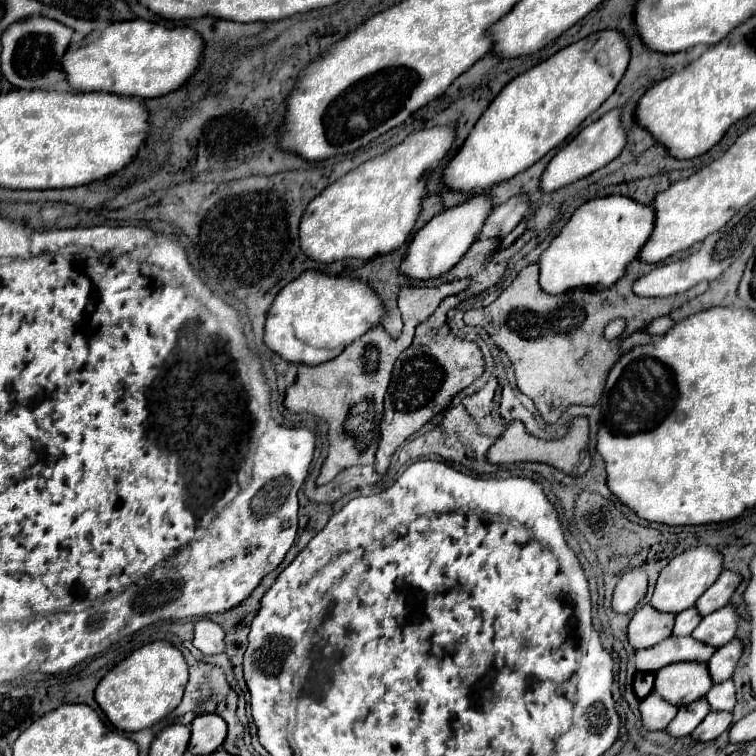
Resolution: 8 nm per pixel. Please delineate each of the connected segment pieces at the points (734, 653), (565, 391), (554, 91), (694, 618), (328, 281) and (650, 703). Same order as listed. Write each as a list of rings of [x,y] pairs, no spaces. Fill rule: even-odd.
[[[733,639],[731,643],[727,643],[725,647],[721,647],[713,653],[713,657],[707,663],[713,683],[723,683],[725,679],[731,679],[741,653],[743,653],[743,643],[739,639]]]
[[[635,259],[625,277],[603,291],[581,291],[575,297],[549,295],[539,285],[539,265],[527,265],[513,283],[487,307],[465,313],[467,325],[479,325],[489,331],[495,345],[503,349],[515,369],[517,387],[533,399],[541,417],[547,423],[557,423],[563,411],[571,405],[599,405],[605,379],[613,363],[619,359],[619,345],[625,337],[645,329],[653,319],[669,315],[673,309],[691,301],[707,289],[707,283],[675,297],[639,297],[633,293],[633,283],[645,275],[645,263]],[[623,317],[627,329],[615,341],[603,337],[609,321]]]
[[[605,29],[557,51],[547,61],[509,81],[485,109],[469,139],[445,169],[443,181],[465,193],[477,193],[515,177],[563,143],[615,91],[631,59],[623,31]]]
[[[687,609],[687,611],[681,611],[677,617],[675,617],[675,627],[673,627],[673,635],[675,637],[685,637],[685,635],[691,635],[693,629],[699,625],[701,621],[701,615],[697,613],[697,609]]]
[[[303,271],[275,297],[265,323],[265,345],[287,361],[319,365],[335,359],[347,345],[379,325],[385,307],[375,289],[361,279]]]
[[[655,691],[651,695],[647,695],[641,705],[639,705],[639,711],[641,711],[641,723],[647,731],[659,731],[659,729],[665,729],[669,725],[669,721],[675,717],[677,713],[677,707],[669,705],[667,701],[663,701]]]

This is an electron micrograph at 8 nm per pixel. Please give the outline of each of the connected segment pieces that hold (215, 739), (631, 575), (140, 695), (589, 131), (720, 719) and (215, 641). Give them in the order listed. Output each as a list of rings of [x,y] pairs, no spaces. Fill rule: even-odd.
[[[199,715],[191,723],[191,739],[189,753],[193,755],[211,755],[225,741],[227,727],[219,715]]]
[[[643,569],[627,571],[615,587],[611,607],[615,613],[629,613],[647,593],[647,575]]]
[[[153,641],[135,649],[99,681],[95,701],[117,729],[141,731],[165,719],[181,703],[185,685],[187,663],[181,651],[167,641]]]
[[[611,109],[607,111],[601,119],[597,119],[595,123],[587,125],[585,129],[581,129],[549,163],[549,167],[545,169],[543,177],[541,177],[541,189],[551,193],[559,187],[565,187],[569,183],[575,183],[577,179],[587,177],[589,173],[605,167],[607,163],[611,163],[625,147],[627,143],[627,131],[621,123],[621,109]]]
[[[709,711],[709,715],[695,727],[691,737],[695,741],[713,741],[731,725],[729,711]]]
[[[199,621],[195,623],[195,639],[193,645],[203,653],[203,655],[219,655],[225,651],[225,633],[223,629],[213,623],[213,621]]]

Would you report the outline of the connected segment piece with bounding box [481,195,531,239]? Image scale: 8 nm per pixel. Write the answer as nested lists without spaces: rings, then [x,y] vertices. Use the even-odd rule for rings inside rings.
[[[515,195],[507,203],[497,205],[493,209],[493,213],[489,215],[485,227],[481,229],[481,237],[503,239],[507,233],[511,233],[519,225],[519,221],[525,217],[529,205],[531,205],[529,195]]]

